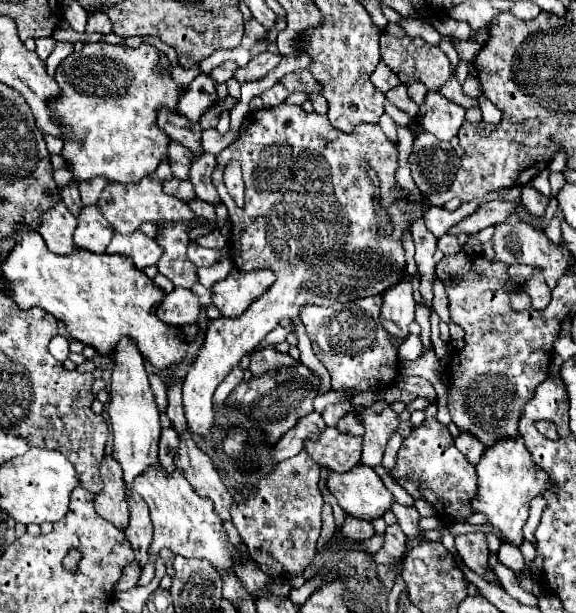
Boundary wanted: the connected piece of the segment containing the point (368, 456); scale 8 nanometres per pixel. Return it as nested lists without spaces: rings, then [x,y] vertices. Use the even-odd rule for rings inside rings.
[[[384,400],[374,402],[368,408],[360,408],[360,420],[364,422],[364,448],[362,448],[362,464],[376,468],[382,464],[384,448],[392,432],[396,432],[400,424],[400,416],[386,404]]]

